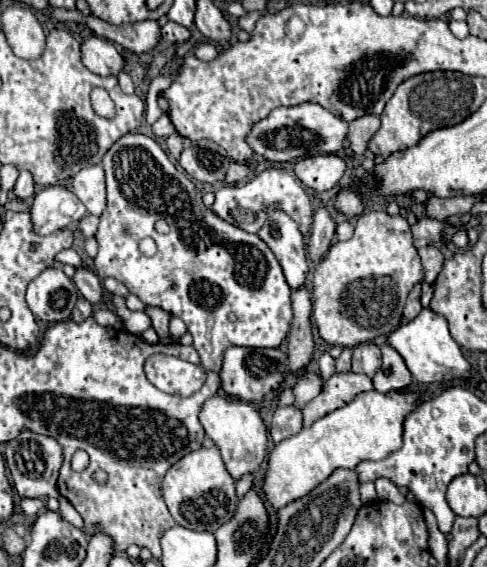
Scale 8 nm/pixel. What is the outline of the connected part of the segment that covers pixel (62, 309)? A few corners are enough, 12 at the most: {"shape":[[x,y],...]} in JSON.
{"shape":[[62,268],[28,284],[26,302],[44,322],[64,322],[76,284]]}

